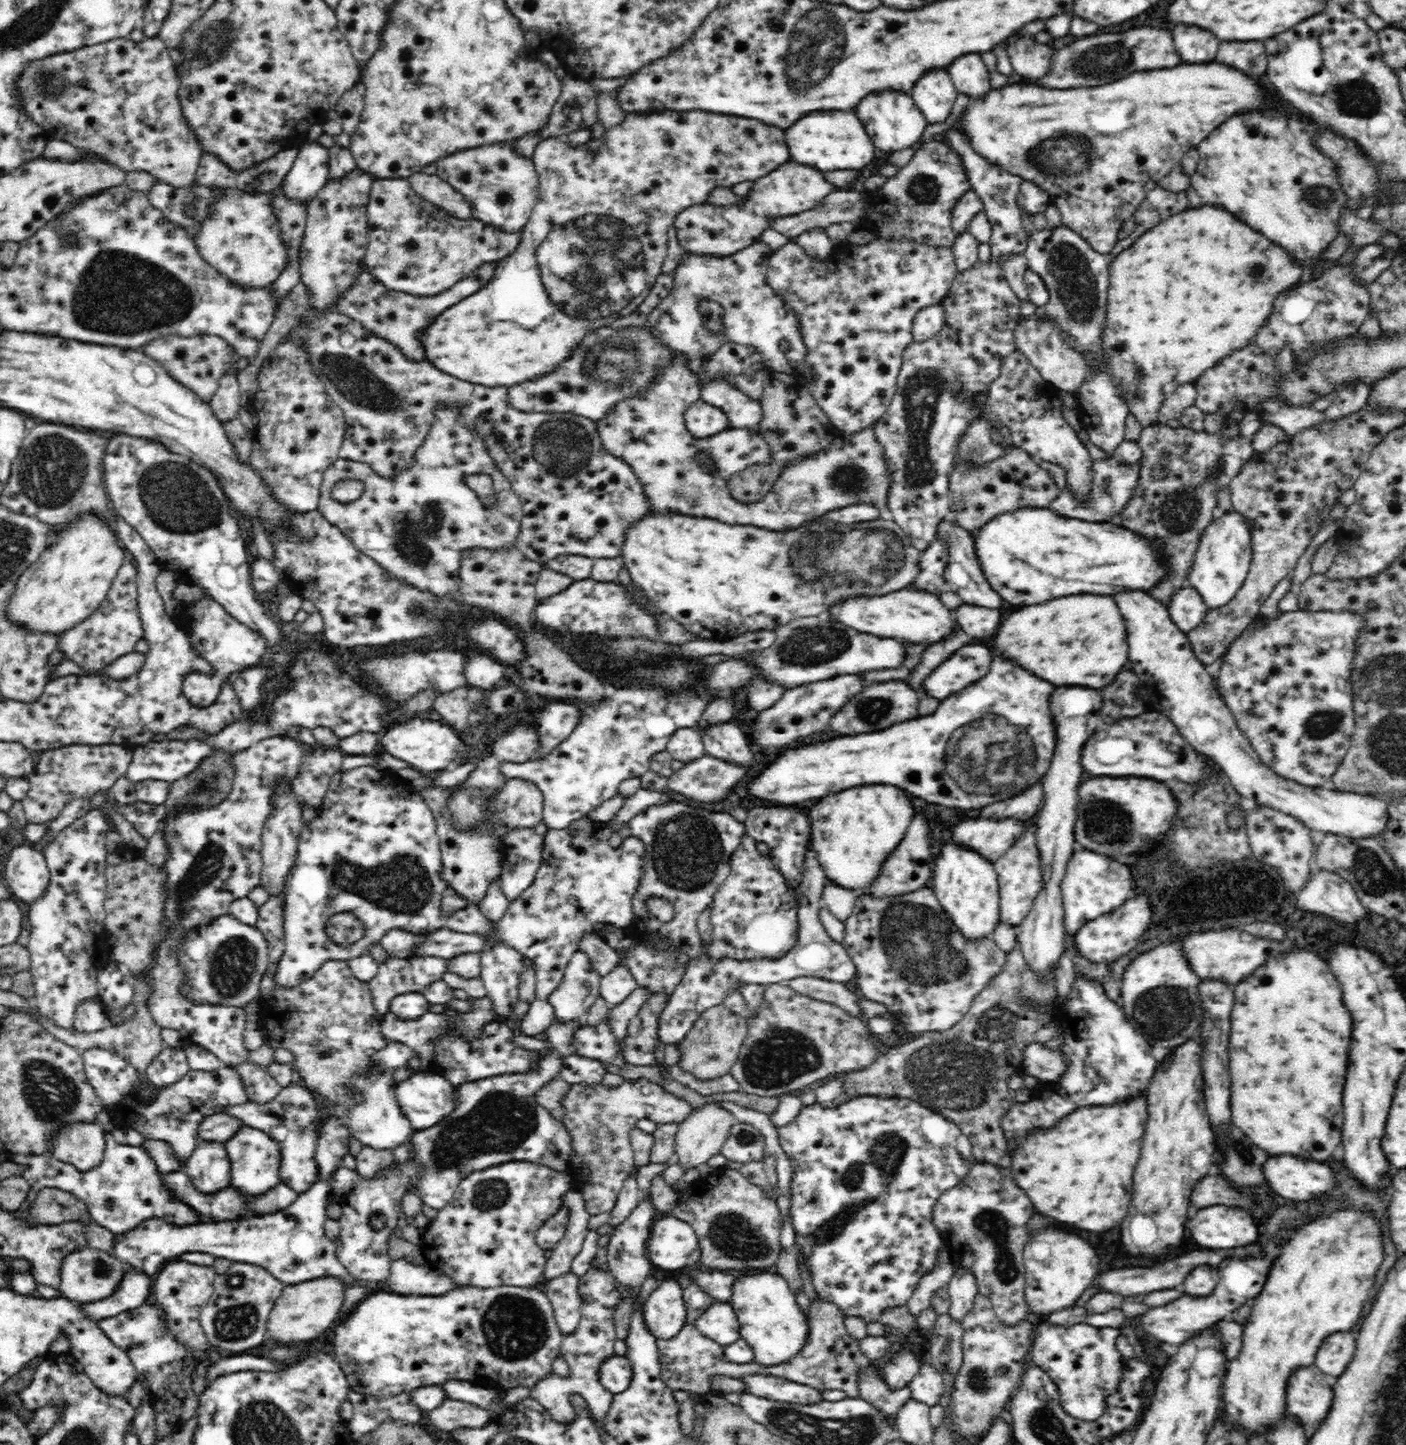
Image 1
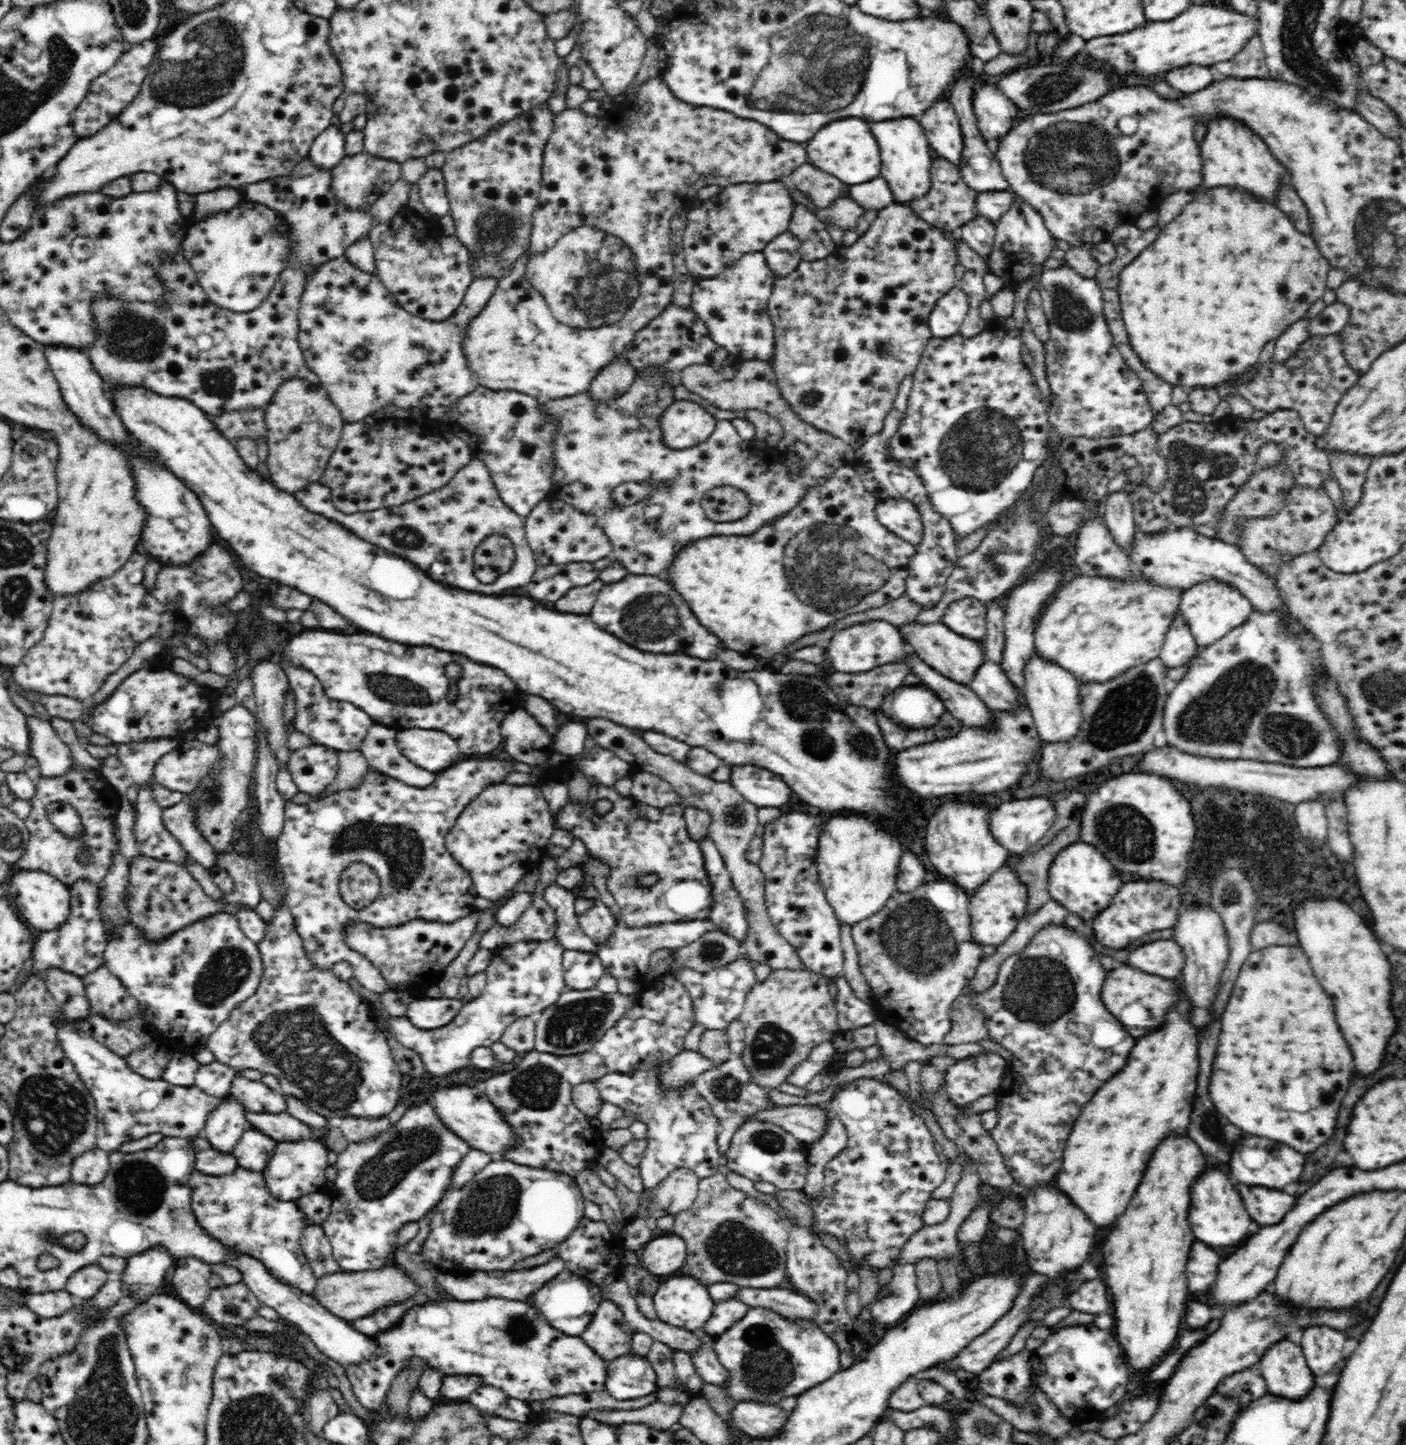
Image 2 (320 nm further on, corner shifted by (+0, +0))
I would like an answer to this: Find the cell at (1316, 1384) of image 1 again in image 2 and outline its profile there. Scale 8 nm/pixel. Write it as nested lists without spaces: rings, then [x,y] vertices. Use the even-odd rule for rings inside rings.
[[[1288,1339],[1278,1340],[1266,1349],[1260,1368],[1268,1391],[1280,1397],[1306,1398],[1315,1384],[1316,1375],[1306,1364],[1301,1346]]]

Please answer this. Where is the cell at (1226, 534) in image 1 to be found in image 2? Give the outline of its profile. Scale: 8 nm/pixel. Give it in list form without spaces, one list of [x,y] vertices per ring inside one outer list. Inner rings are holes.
[[[1208,579],[1206,582],[1196,583],[1181,594],[1181,603],[1178,608],[1182,619],[1189,626],[1194,635],[1196,644],[1204,649],[1226,636],[1234,627],[1246,622],[1254,612],[1249,599],[1236,586],[1224,581]]]

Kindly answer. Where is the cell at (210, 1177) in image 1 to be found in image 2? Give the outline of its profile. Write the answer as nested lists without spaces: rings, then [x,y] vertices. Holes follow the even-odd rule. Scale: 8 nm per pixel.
[[[231,1092],[220,1100],[220,1104],[208,1114],[202,1135],[210,1142],[215,1150],[222,1153],[230,1153],[235,1149],[240,1140],[242,1133],[246,1130],[248,1124],[245,1120],[245,1114],[248,1113],[242,1103]]]

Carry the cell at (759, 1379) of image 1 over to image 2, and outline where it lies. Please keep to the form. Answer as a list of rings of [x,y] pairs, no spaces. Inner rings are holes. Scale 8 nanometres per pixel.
[[[705,1328],[697,1329],[696,1335],[700,1346],[690,1354],[695,1373],[700,1376],[703,1383],[724,1385],[728,1380],[728,1371],[720,1364],[715,1351],[715,1338],[707,1334]]]

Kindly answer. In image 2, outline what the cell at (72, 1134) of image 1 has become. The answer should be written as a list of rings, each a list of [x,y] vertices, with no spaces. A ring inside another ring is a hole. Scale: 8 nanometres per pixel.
[[[96,1146],[74,1159],[71,1180],[83,1185],[97,1185],[104,1180],[110,1165],[109,1153]]]

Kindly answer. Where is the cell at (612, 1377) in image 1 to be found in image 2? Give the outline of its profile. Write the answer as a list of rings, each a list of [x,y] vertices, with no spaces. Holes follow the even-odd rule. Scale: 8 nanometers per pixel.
[[[624,1355],[607,1364],[606,1392],[615,1400],[640,1400],[658,1390],[657,1374],[642,1355]]]

